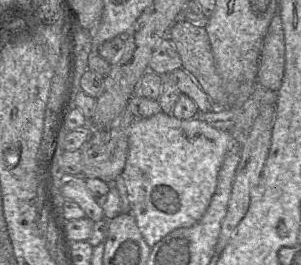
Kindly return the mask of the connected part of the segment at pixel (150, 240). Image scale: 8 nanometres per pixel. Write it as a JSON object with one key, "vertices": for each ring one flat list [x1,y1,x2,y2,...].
{"vertices":[[162,111,148,118,135,118,128,142,128,157,121,176,128,190,130,213,135,217,146,243,152,247,173,230,192,226,203,217,216,190,219,170,233,146,233,135,198,117,178,119]]}

